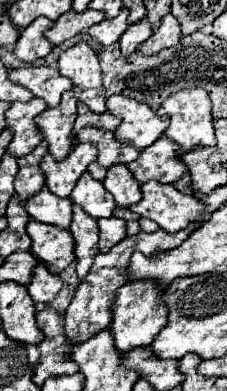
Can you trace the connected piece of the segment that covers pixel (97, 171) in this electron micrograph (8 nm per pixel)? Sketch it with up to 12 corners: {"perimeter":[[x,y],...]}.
{"perimeter":[[88,126],[76,134],[78,142],[98,148],[88,172],[104,180],[112,164],[130,164],[140,150],[116,140],[114,132]]}

